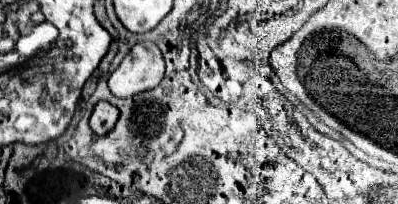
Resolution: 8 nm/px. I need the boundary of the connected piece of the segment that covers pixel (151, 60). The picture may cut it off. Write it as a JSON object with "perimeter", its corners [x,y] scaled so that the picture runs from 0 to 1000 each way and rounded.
{"perimeter":[[[349,206],[279,363],[274,431],[294,480],[324,480],[384,441],[410,392],[410,363],[415,304],[405,245],[384,206]]]}

